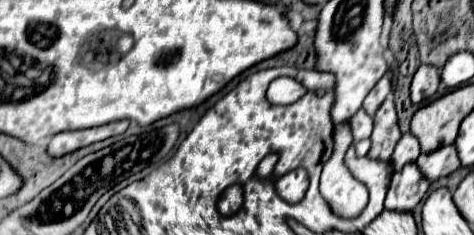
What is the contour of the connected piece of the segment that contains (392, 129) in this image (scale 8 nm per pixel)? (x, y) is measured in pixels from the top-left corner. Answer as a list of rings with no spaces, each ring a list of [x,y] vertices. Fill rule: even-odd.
[[[389,95],[375,113],[375,127],[373,127],[371,149],[367,157],[389,161],[399,137],[401,137],[401,131],[397,125],[397,111],[393,105],[393,95]]]

